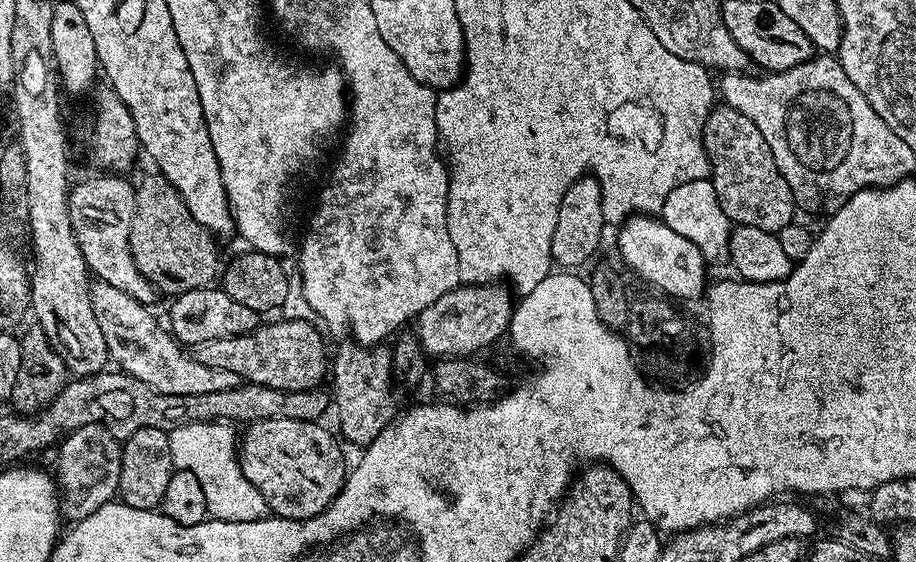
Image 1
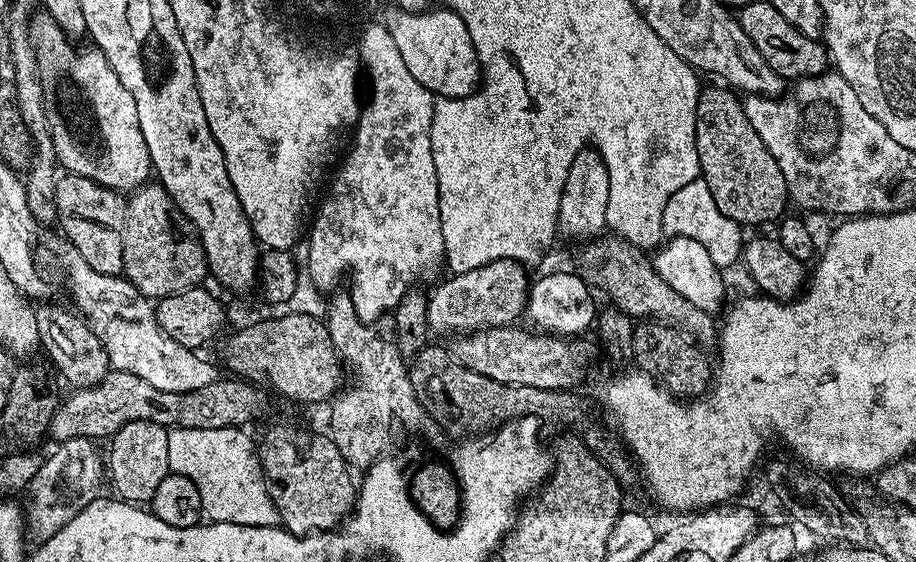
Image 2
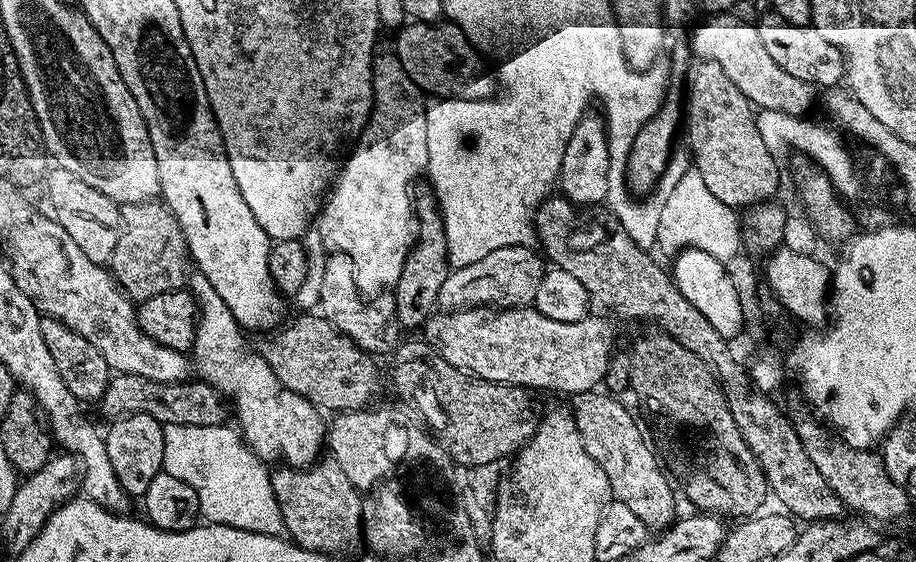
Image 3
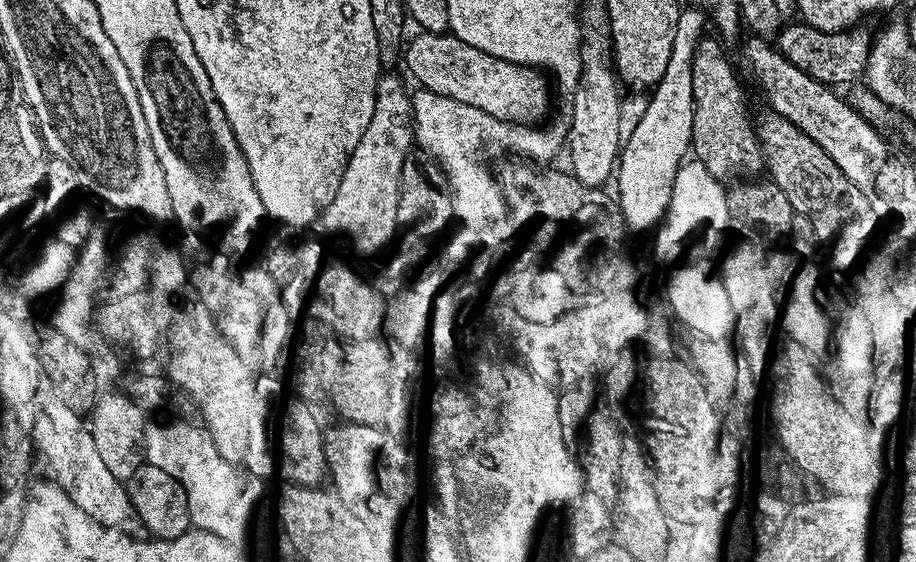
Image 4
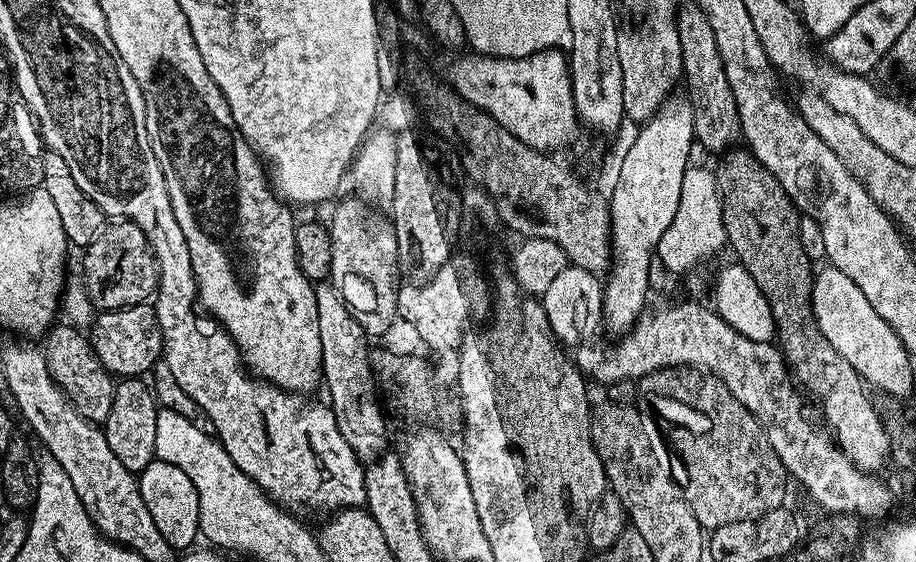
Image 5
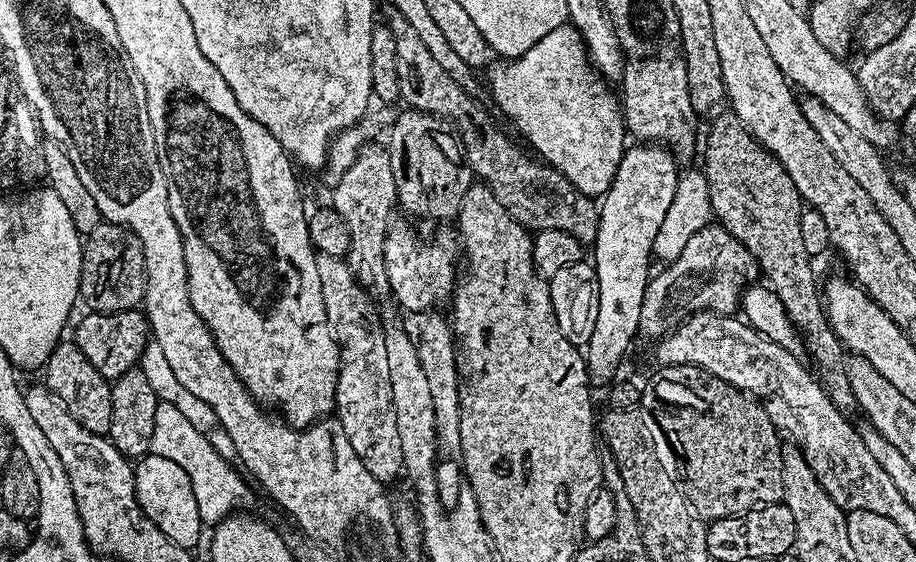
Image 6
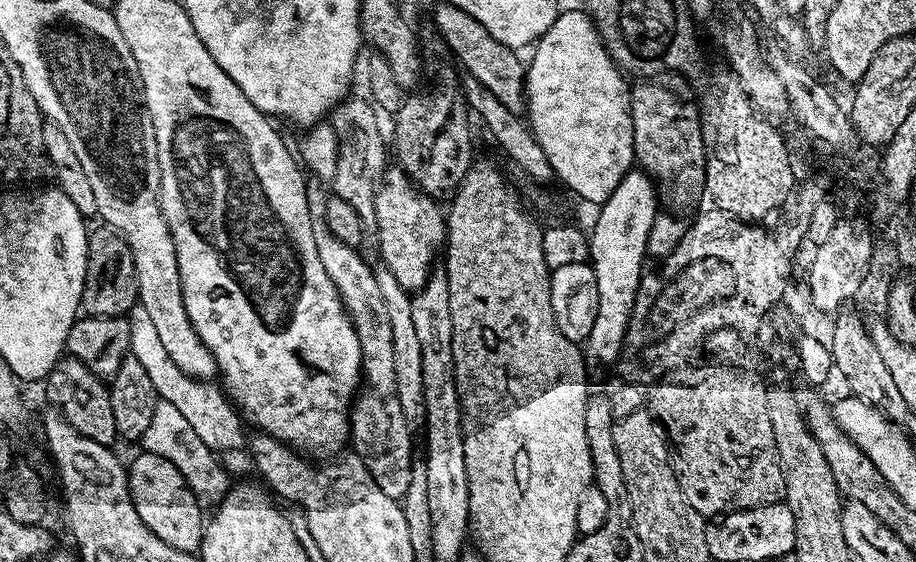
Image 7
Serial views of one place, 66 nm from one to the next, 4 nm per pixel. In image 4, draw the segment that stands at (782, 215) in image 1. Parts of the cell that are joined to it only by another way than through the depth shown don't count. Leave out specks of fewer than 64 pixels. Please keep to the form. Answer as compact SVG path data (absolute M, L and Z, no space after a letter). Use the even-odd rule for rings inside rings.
M700 39L694 50L691 151L716 180L732 182L737 178L755 177L752 176L755 172L763 173L764 151L756 137L754 120L748 117L748 104L744 101L740 80L724 53L725 45L719 39L716 40Z

